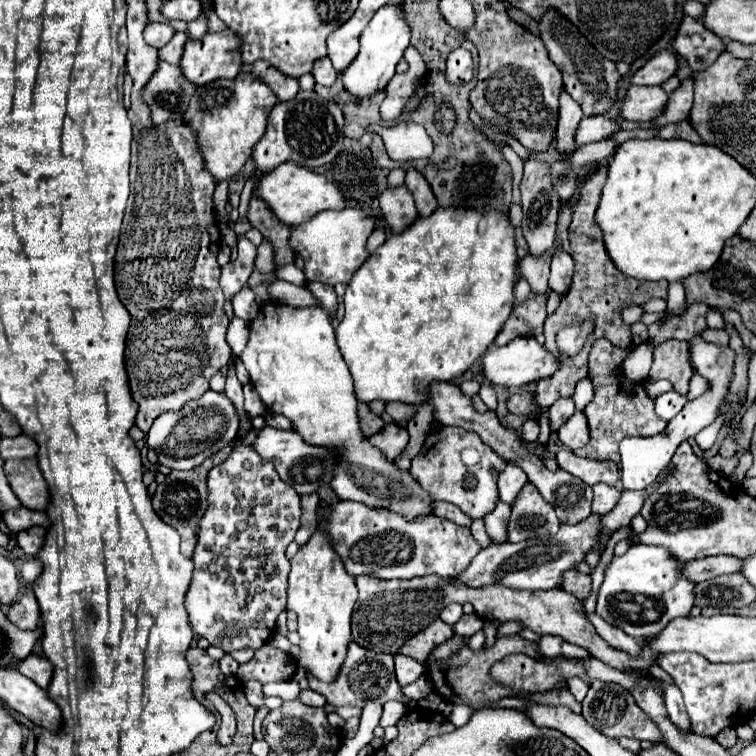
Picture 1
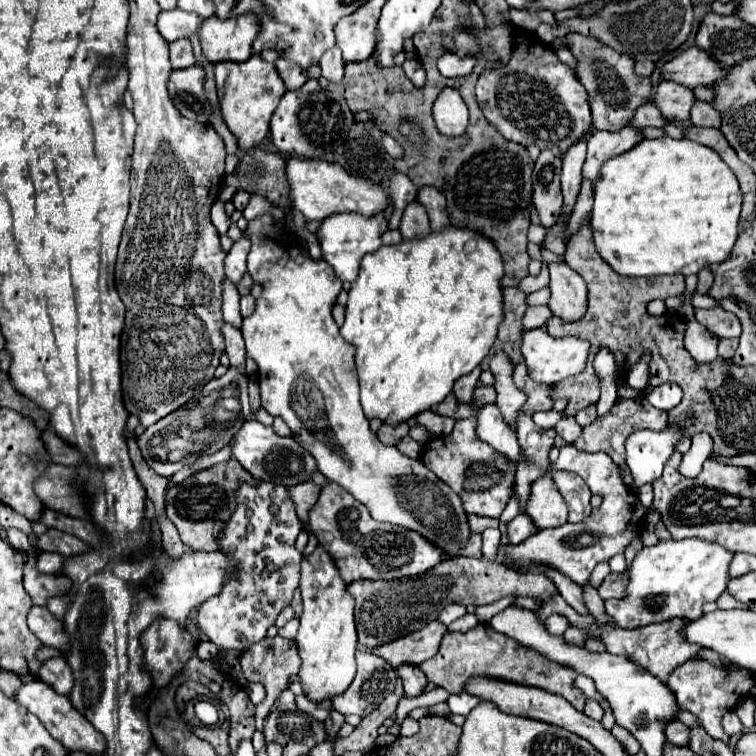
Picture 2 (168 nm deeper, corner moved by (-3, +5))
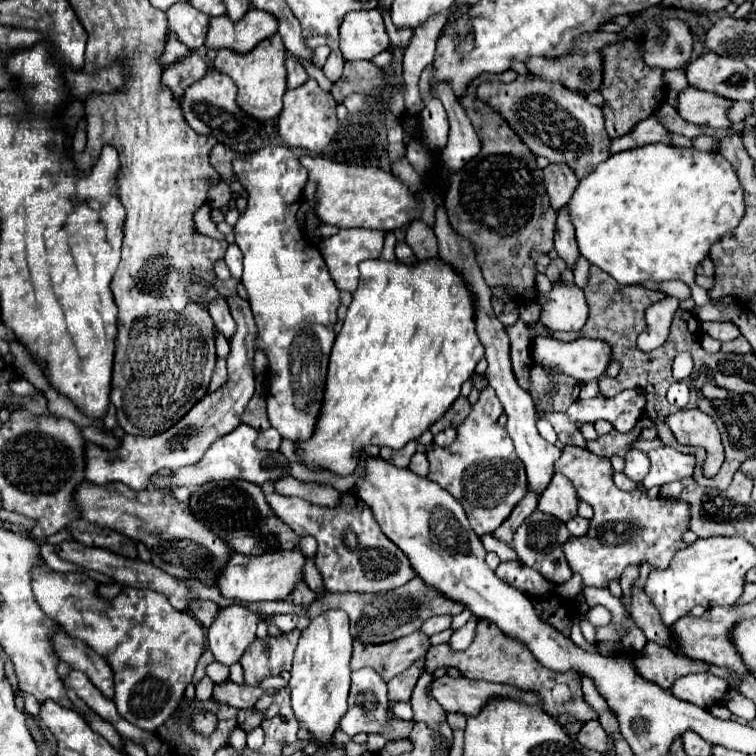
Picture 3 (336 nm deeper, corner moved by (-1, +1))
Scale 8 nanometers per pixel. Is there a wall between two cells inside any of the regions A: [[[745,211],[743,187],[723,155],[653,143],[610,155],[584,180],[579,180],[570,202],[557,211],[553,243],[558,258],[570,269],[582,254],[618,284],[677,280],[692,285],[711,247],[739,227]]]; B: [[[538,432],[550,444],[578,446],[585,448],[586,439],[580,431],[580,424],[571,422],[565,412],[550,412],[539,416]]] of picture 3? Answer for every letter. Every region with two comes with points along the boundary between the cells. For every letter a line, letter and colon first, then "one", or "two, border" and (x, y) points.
A: two, border (567, 206), (574, 230), (579, 253)
B: two, border (541, 415), (549, 421), (556, 433), (556, 441), (558, 443)

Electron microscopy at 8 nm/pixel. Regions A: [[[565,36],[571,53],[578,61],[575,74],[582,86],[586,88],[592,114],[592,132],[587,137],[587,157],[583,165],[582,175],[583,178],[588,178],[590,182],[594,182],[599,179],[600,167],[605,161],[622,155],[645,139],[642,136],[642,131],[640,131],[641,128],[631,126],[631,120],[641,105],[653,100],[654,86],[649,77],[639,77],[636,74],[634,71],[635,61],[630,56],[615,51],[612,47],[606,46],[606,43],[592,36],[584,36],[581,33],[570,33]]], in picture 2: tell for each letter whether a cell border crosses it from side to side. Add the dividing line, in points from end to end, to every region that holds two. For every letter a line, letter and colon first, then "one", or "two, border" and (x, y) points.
A: two, border (630, 124), (627, 123), (622, 128), (612, 131), (597, 129), (592, 131)

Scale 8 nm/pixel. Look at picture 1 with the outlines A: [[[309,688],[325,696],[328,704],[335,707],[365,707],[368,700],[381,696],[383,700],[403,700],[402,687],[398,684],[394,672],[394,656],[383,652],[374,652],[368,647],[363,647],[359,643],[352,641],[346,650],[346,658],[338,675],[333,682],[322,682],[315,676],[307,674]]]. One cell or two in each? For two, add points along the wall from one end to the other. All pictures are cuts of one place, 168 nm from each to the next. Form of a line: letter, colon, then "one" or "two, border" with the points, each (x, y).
A: one

